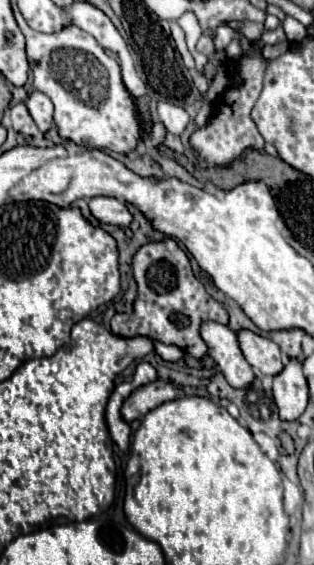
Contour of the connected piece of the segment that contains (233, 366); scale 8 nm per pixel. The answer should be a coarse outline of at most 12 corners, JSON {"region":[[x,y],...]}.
{"region":[[202,323],[208,353],[234,389],[246,389],[254,371],[236,333]]}

